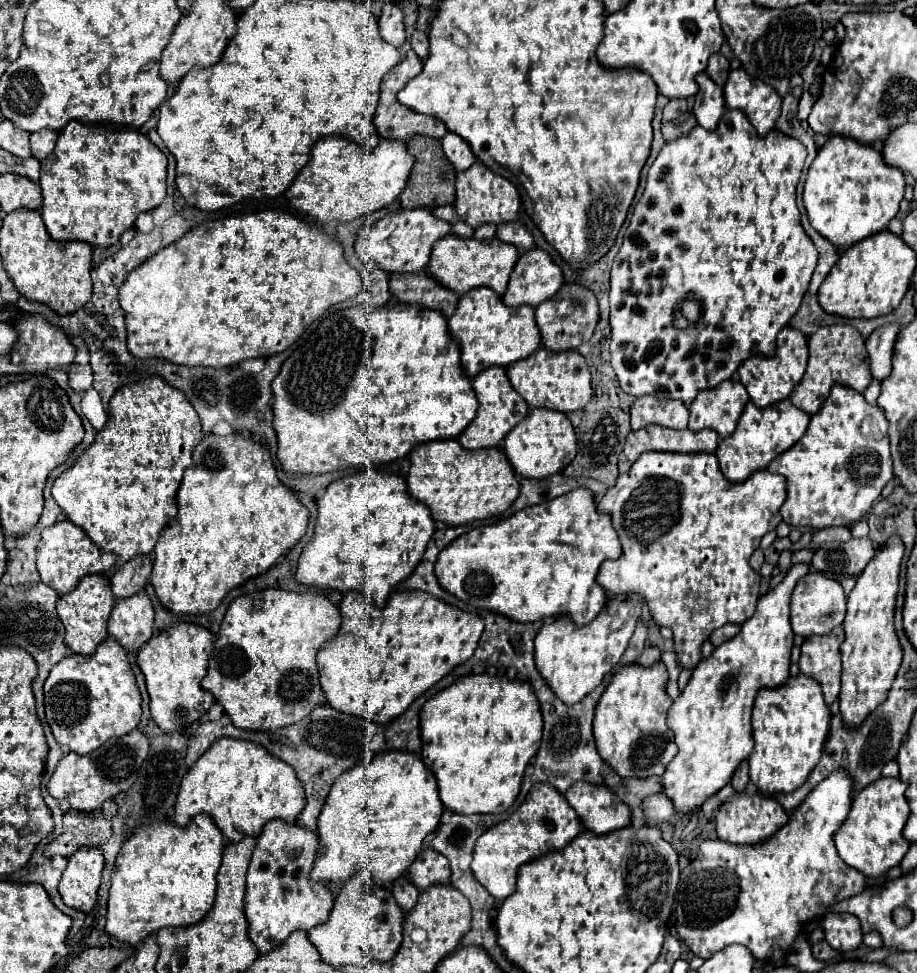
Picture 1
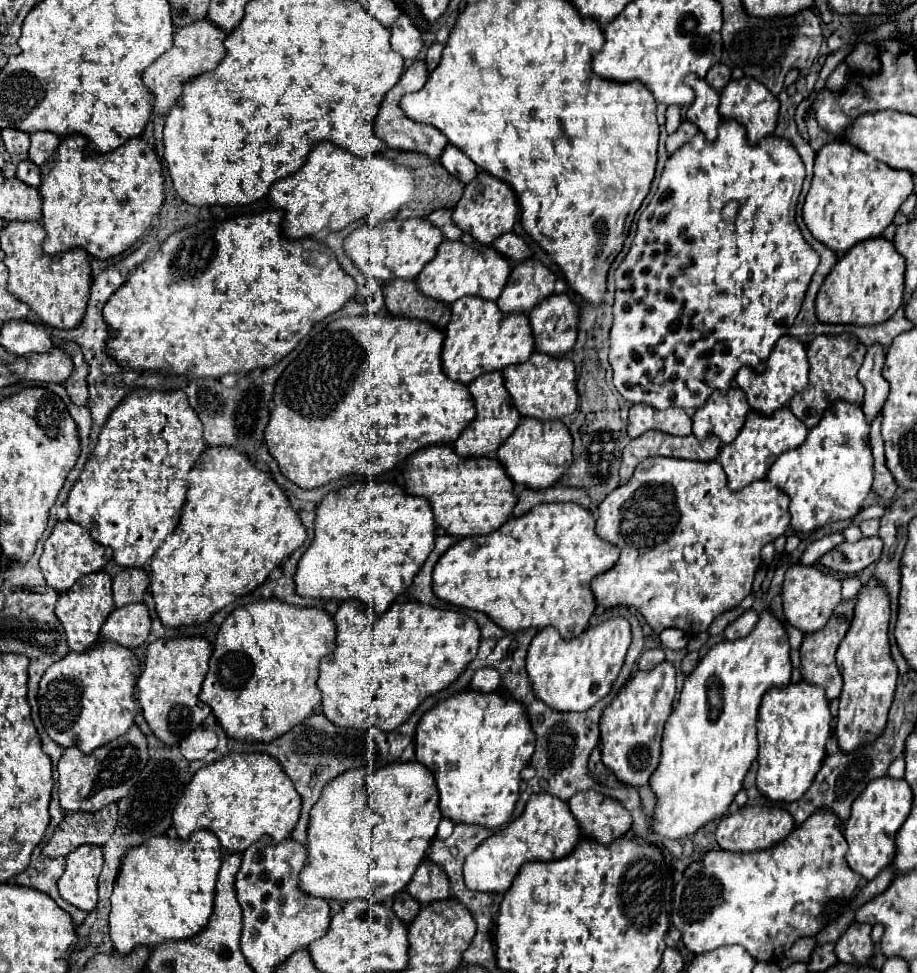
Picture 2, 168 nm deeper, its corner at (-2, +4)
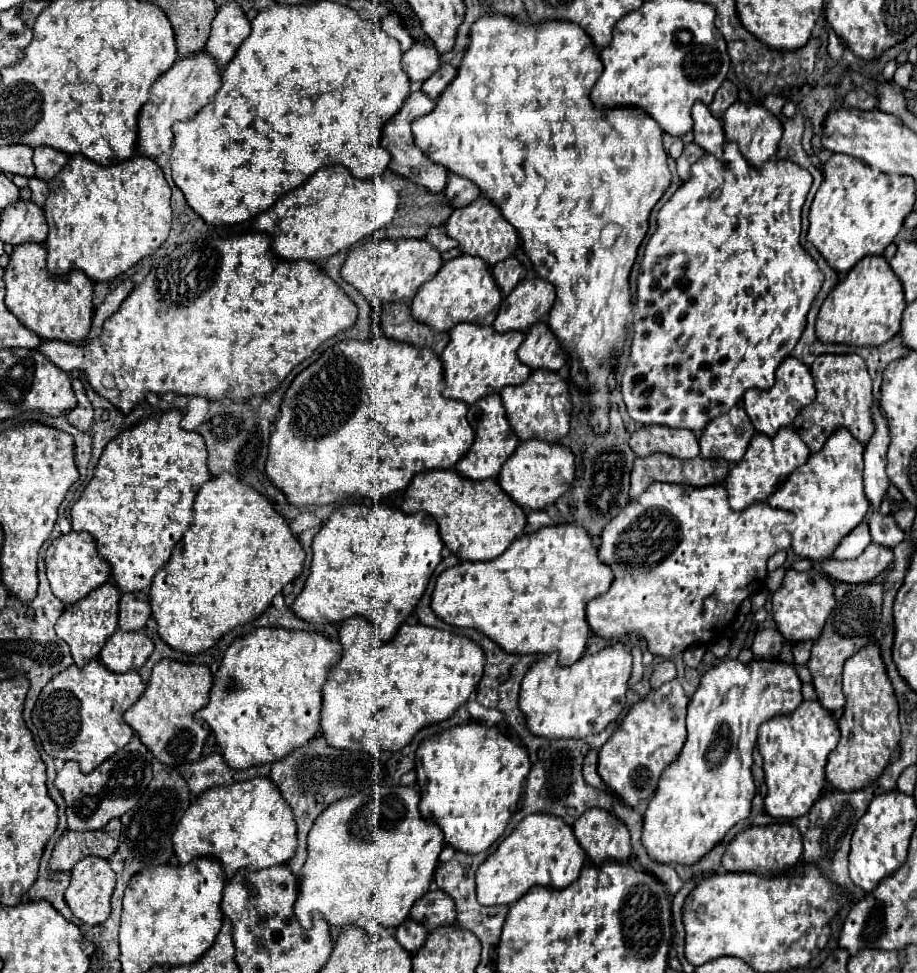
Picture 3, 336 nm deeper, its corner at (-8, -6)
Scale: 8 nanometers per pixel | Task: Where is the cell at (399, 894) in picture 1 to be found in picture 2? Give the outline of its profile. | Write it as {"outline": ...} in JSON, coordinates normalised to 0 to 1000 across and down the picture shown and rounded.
{"outline":[[[444,916],[433,918],[431,924],[429,924],[429,936],[439,949],[448,949],[453,945],[457,932],[459,932],[459,928],[453,926]]]}

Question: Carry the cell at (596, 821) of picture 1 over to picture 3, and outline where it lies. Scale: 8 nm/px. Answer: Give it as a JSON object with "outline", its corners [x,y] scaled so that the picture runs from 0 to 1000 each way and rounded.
{"outline":[[[660,831],[638,834],[627,844],[625,856],[647,889],[655,889],[660,885],[679,887],[688,879],[686,852]]]}

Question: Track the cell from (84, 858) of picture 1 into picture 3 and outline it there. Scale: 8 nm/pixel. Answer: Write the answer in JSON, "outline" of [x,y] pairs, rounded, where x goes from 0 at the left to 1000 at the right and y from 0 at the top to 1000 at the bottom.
{"outline":[[[93,881],[77,893],[77,910],[71,916],[71,926],[84,945],[95,951],[108,951],[121,938],[123,914],[125,897],[119,885]]]}

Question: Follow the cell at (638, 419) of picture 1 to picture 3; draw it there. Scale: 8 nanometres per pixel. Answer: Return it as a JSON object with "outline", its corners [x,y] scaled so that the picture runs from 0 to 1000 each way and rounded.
{"outline":[[[703,437],[695,441],[686,451],[686,459],[692,470],[725,466],[738,472],[756,472],[762,468],[762,455],[756,443],[721,437]]]}

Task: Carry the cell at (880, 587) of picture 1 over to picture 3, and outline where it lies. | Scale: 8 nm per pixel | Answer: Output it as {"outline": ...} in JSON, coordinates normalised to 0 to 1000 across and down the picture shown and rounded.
{"outline":[[[948,661],[943,667],[939,667],[921,679],[919,714],[924,723],[919,727],[919,737],[915,739],[917,762],[902,780],[900,799],[908,811],[917,815],[928,815],[943,811],[948,809],[948,805],[959,801],[961,792],[969,786],[972,778],[976,776],[983,760],[980,725],[972,700],[965,692],[959,665],[954,661]]]}

